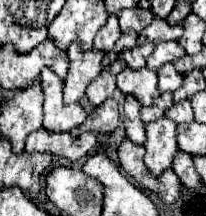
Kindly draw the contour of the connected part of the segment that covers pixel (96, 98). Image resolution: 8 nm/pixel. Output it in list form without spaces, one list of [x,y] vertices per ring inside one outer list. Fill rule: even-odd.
[[[116,60],[114,64],[106,66],[94,82],[90,82],[90,86],[86,88],[86,96],[90,98],[90,102],[94,106],[102,104],[106,98],[110,98],[114,94],[114,90],[116,90],[116,74],[122,72],[124,68],[126,68],[126,64],[122,60]]]

